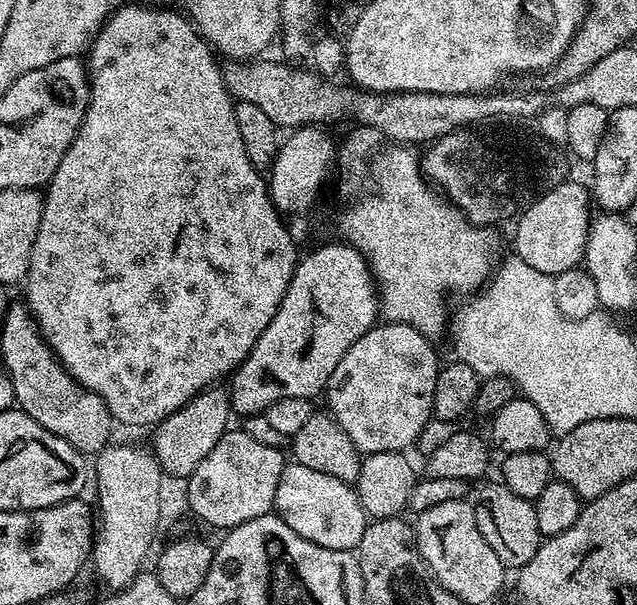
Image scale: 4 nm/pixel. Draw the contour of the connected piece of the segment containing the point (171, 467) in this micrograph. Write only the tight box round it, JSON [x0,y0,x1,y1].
[153,388,233,480]

